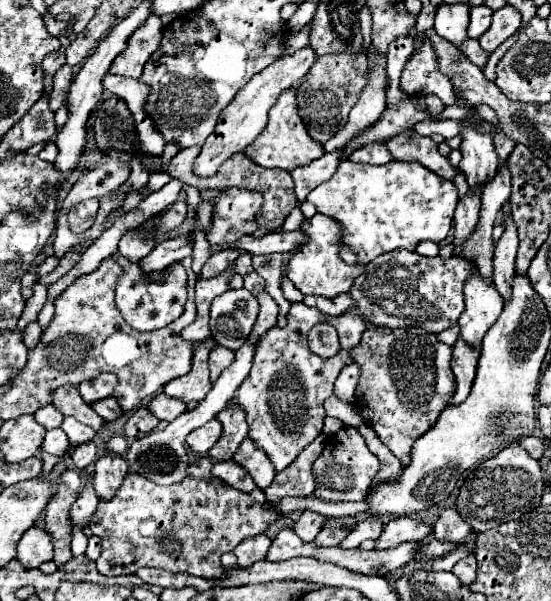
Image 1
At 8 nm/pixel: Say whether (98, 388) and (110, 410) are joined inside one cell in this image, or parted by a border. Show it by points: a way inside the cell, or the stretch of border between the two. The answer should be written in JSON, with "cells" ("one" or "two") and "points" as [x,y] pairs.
{"cells":"two","points":[[90,405],[92,402],[102,400],[102,398],[114,396]]}

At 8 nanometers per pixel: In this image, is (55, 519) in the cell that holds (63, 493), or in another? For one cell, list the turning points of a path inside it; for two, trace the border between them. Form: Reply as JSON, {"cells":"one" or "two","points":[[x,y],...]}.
{"cells":"one","points":[[60,506]]}

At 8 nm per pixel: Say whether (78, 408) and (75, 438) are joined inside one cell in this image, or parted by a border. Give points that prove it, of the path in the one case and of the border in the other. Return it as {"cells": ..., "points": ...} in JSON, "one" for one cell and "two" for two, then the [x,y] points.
{"cells":"two","points":[[65,417],[73,416],[74,418],[77,418],[80,422],[82,422],[82,424],[85,424],[86,426],[93,428],[97,432]]}

